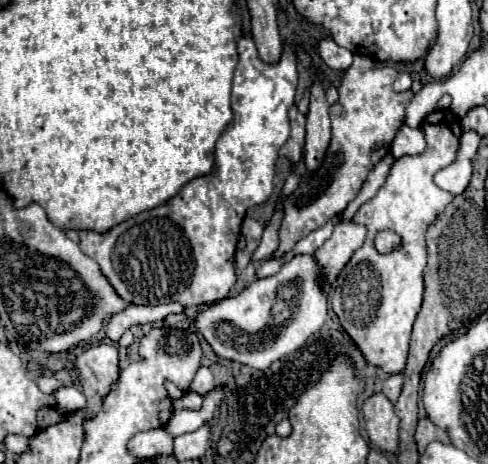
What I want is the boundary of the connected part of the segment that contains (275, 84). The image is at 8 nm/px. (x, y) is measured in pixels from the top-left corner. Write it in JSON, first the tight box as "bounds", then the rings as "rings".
{"bounds":[80,36,298,306],"rings":[[[240,36],[238,40],[238,66],[232,84],[232,112],[234,120],[226,126],[216,142],[216,170],[190,180],[178,196],[162,206],[142,212],[122,224],[114,226],[104,234],[80,232],[80,248],[86,256],[94,258],[104,276],[110,280],[114,290],[130,304],[166,304],[180,302],[182,306],[202,306],[214,304],[228,298],[232,286],[236,284],[234,272],[234,252],[240,236],[240,226],[248,208],[262,204],[272,194],[274,162],[278,150],[290,136],[288,108],[294,104],[298,72],[296,56],[292,44],[284,44],[282,56],[276,64],[264,64],[258,58],[256,44],[250,36]]]}

